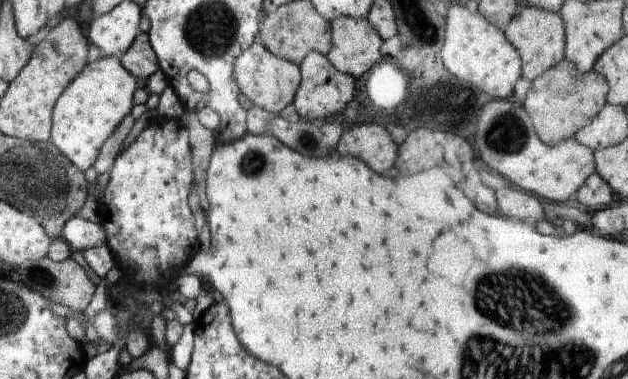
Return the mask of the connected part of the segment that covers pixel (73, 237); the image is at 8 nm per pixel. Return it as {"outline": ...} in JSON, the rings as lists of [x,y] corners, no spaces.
{"outline":[[[80,215],[71,217],[64,225],[62,239],[71,249],[83,252],[85,249],[106,245],[106,231],[97,222],[91,222]]]}

